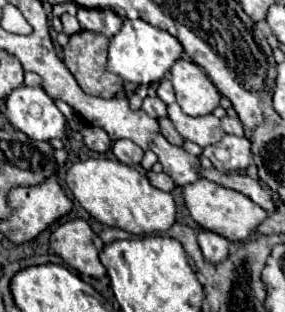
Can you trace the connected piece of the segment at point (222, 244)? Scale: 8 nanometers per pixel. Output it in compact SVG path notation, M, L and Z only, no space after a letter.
M198 228L198 244L206 256L208 262L218 264L228 256L228 240L216 232L210 232L206 228Z

